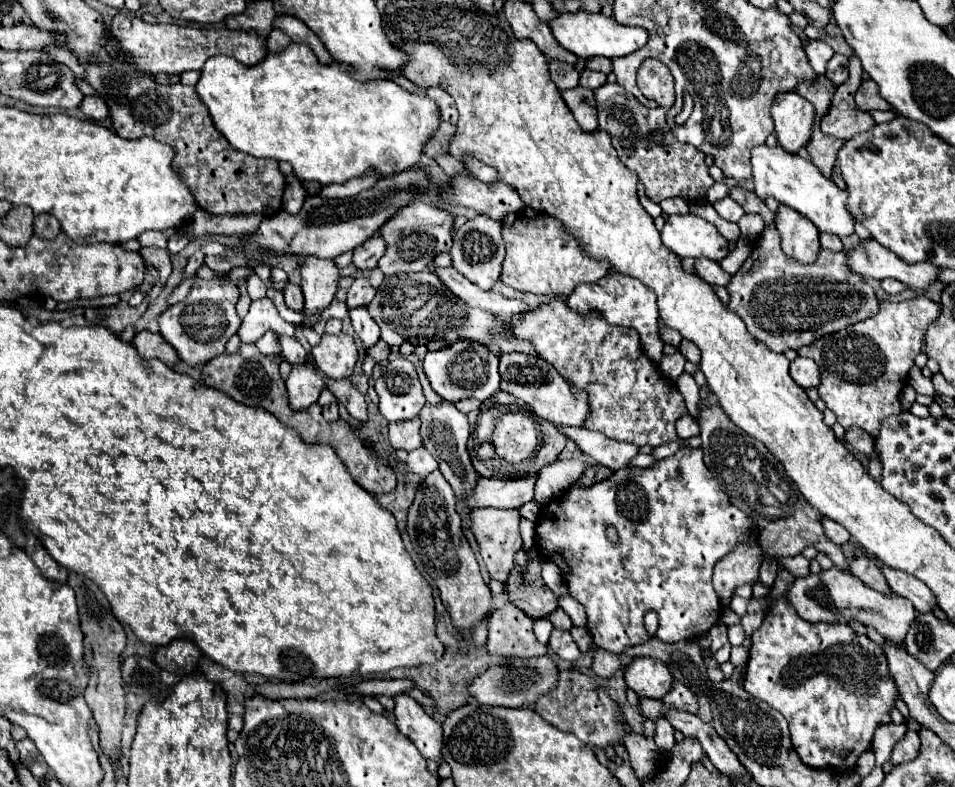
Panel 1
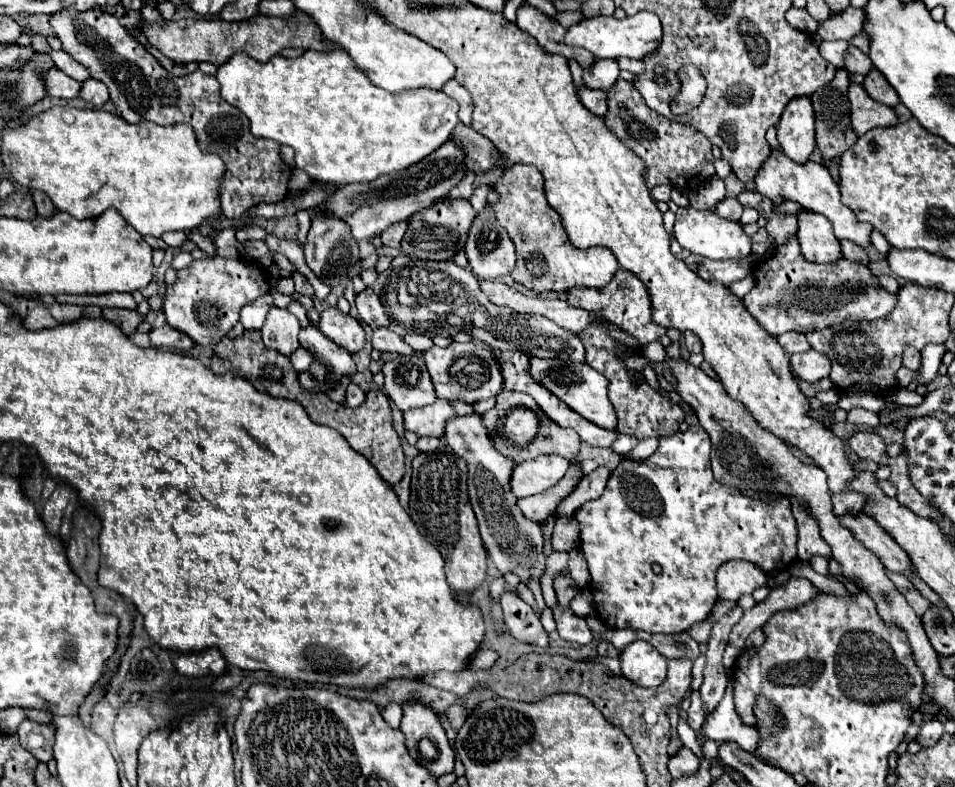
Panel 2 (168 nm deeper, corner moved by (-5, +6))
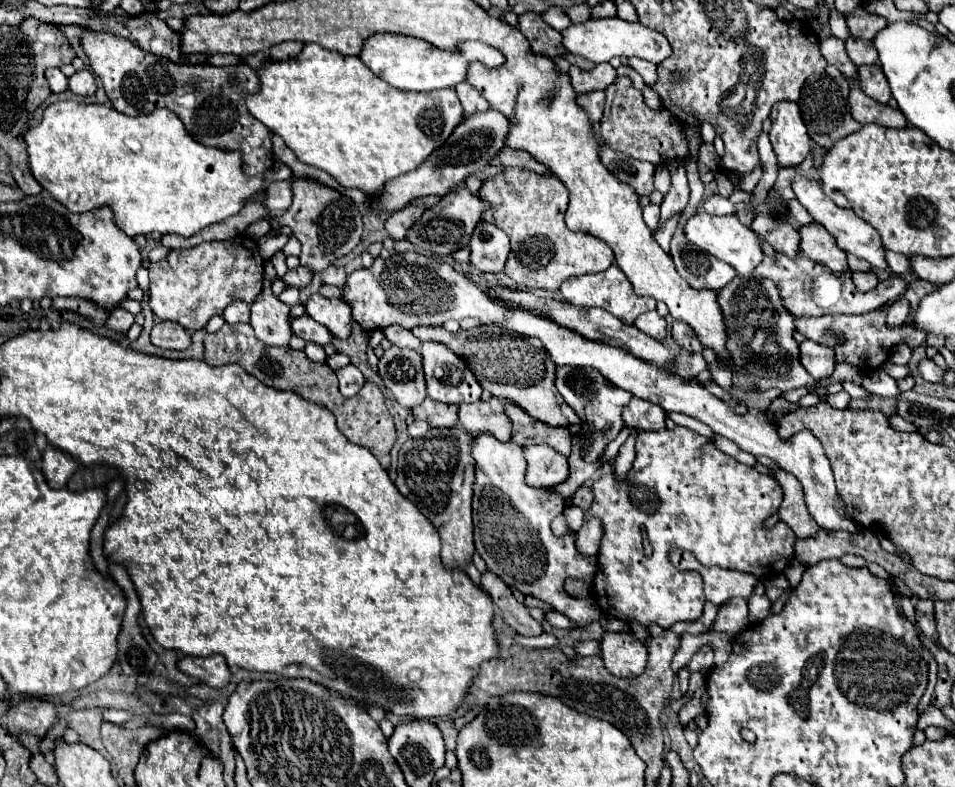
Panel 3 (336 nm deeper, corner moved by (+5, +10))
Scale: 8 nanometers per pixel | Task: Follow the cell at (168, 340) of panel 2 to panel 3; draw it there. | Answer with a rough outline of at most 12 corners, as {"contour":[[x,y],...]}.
{"contour":[[156,322],[150,340],[166,350],[186,350],[190,334],[176,322]]}

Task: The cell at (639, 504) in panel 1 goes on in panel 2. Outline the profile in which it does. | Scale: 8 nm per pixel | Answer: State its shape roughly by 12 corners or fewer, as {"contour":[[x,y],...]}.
{"contour":[[702,426],[574,514],[600,620],[678,634],[716,570],[796,560],[786,498],[714,480]]}

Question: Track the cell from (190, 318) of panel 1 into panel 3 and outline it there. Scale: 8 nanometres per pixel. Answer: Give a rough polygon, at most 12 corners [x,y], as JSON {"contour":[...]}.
{"contour":[[246,234],[150,264],[160,320],[202,330],[252,304],[264,260]]}

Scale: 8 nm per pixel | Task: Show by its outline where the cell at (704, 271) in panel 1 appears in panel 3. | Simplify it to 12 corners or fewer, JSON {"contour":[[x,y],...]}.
{"contour":[[678,222],[670,250],[692,288],[722,290],[736,276],[730,264],[692,246]]}

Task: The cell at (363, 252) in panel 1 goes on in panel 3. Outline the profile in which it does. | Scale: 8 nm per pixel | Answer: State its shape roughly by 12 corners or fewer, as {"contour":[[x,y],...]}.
{"contour":[[406,206],[392,212],[384,230],[402,240],[424,208]]}

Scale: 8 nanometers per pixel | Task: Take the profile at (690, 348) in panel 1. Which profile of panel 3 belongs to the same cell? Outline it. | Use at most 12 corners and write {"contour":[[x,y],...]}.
{"contour":[[672,322],[672,338],[680,348],[702,352],[694,330]]}

